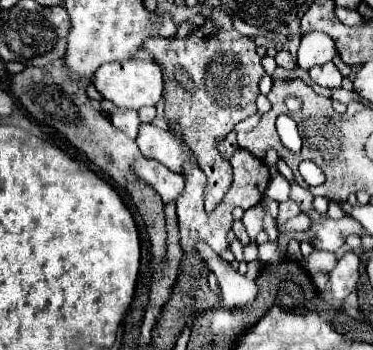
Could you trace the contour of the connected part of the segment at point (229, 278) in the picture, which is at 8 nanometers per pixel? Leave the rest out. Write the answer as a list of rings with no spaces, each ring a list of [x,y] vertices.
[[[197,244],[197,250],[209,264],[211,272],[217,276],[217,282],[221,286],[223,308],[239,308],[239,306],[245,306],[257,298],[259,288],[257,288],[255,280],[241,276],[237,270],[231,268],[229,262],[225,262],[215,252],[211,252],[211,248],[207,244],[205,246]]]

